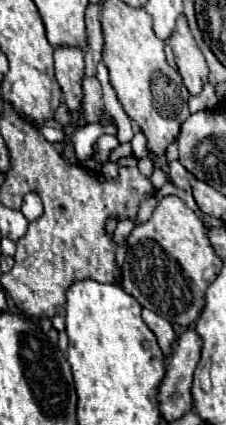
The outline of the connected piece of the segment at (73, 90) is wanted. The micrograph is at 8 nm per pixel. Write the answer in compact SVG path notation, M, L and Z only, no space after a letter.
M55 47L55 77L61 85L63 101L71 111L77 111L79 103L83 103L83 75L83 51L77 47Z

